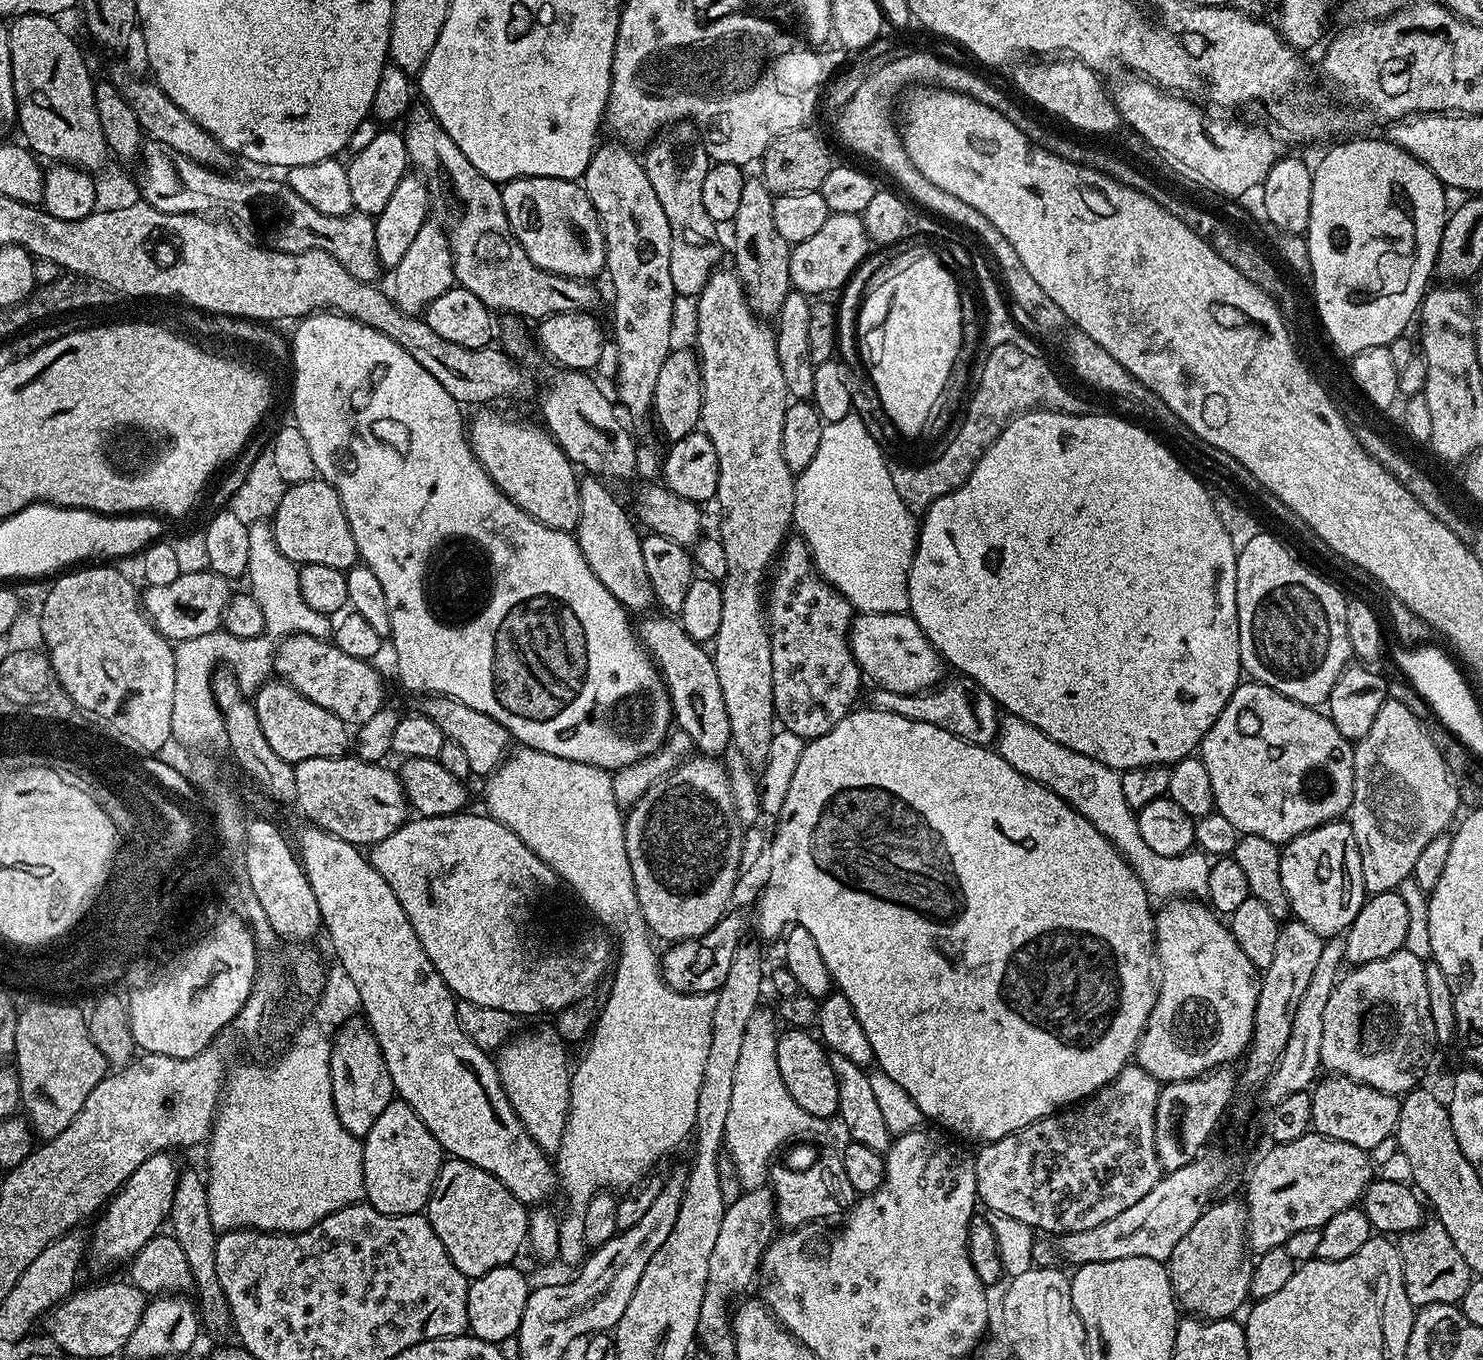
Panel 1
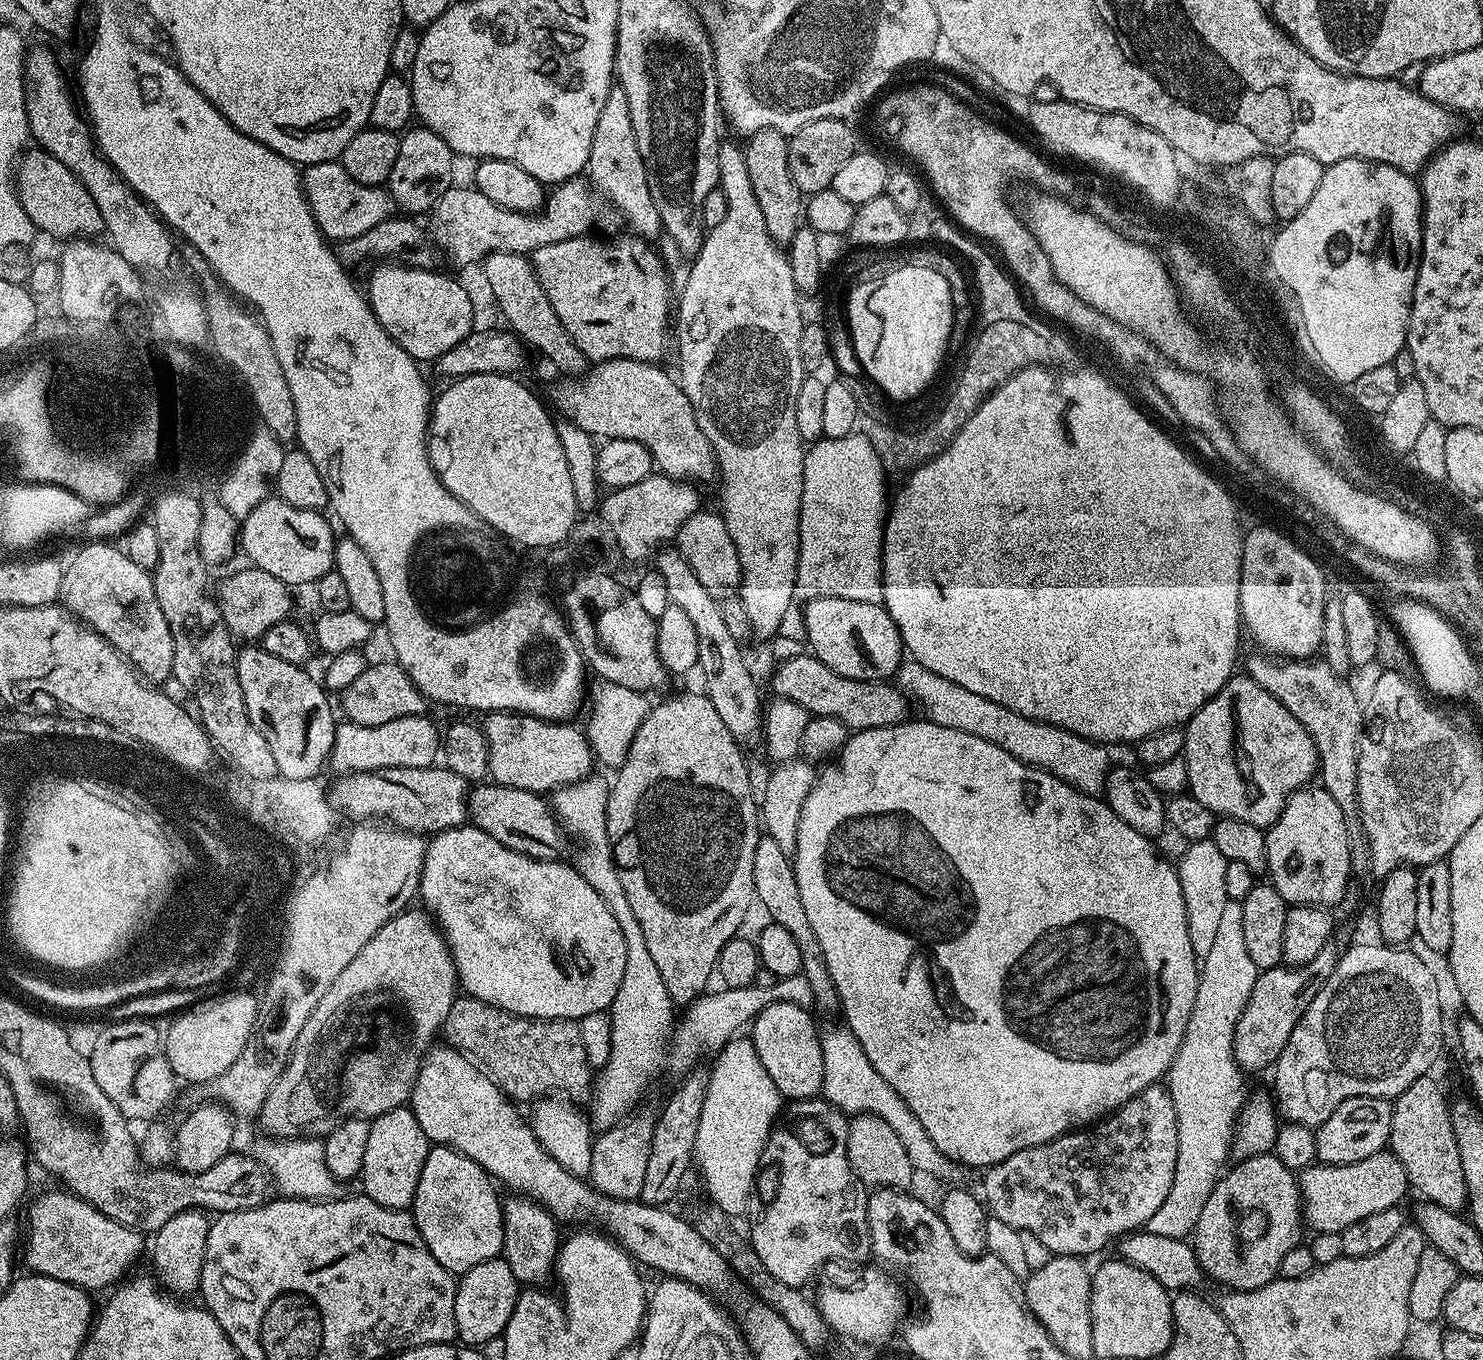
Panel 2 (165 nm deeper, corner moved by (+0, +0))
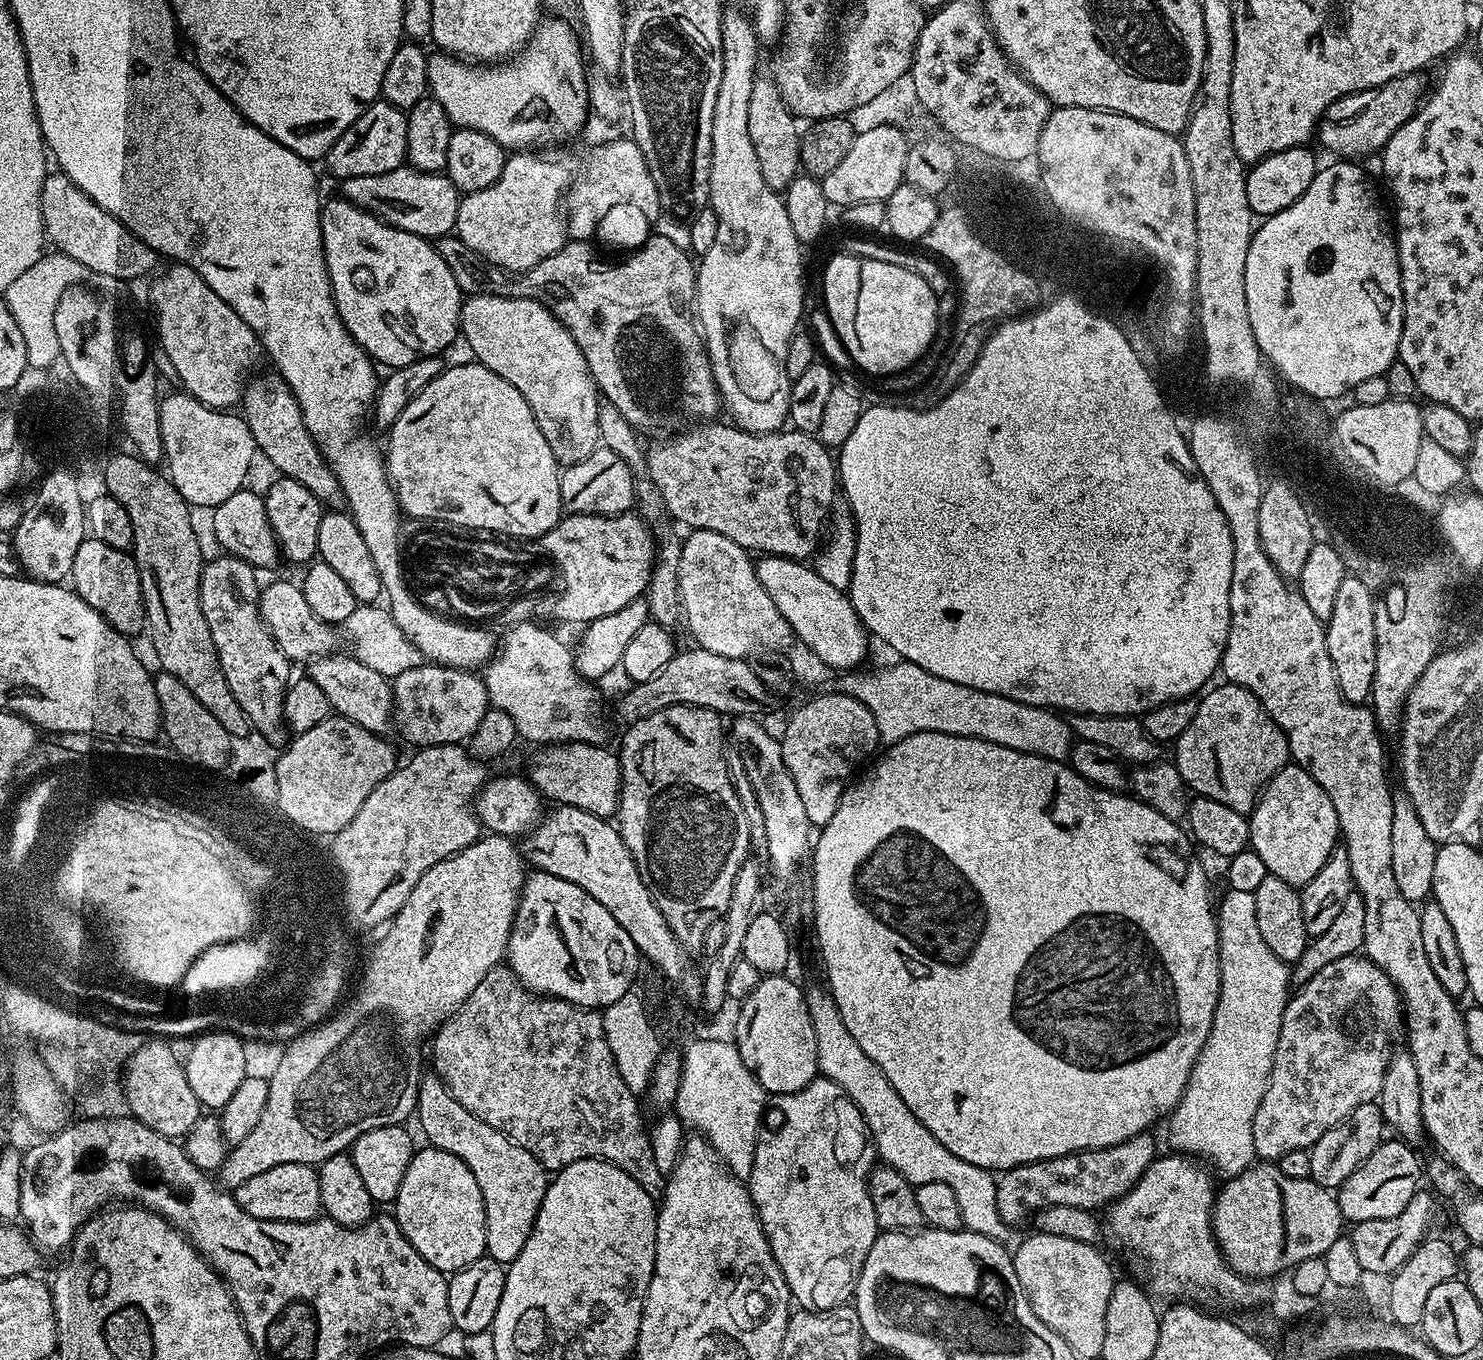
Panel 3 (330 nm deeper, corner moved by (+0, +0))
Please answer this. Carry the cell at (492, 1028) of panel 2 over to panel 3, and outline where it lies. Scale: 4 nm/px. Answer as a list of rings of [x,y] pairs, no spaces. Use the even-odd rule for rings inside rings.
[[[497,966],[490,969],[486,974],[486,978],[482,978],[482,982],[478,982],[478,986],[472,991],[467,1002],[451,1018],[445,1020],[436,1029],[434,1035],[431,1037],[431,1044],[433,1064],[431,1067],[434,1069],[435,1074],[444,1081],[449,1094],[454,1099],[457,1099],[470,1114],[476,1115],[482,1122],[489,1123],[494,1130],[500,1131],[518,1146],[528,1150],[534,1158],[542,1163],[545,1169],[559,1170],[579,1160],[595,1160],[599,1158],[608,1161],[610,1164],[616,1164],[624,1169],[624,1171],[629,1172],[634,1179],[640,1181],[649,1190],[656,1190],[656,1187],[658,1187],[657,1189],[661,1187],[662,1174],[656,1168],[656,1163],[652,1160],[650,1136],[646,1128],[644,1132],[644,1124],[640,1121],[640,1108],[636,1105],[636,1100],[638,1100],[637,1093],[631,1092],[626,1086],[626,1082],[622,1082],[622,1078],[618,1074],[616,1063],[610,1054],[610,1046],[606,1042],[604,1017],[599,1011],[577,1008],[576,1005],[567,1004],[564,1000],[557,1000],[529,992],[517,980],[511,968]]]

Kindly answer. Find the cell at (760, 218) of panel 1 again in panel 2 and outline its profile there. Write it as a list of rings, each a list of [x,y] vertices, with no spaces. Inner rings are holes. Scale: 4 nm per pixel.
[[[758,130],[747,137],[743,145],[746,170],[750,170],[750,186],[754,186],[754,198],[762,209],[766,230],[770,238],[781,246],[792,243],[794,234],[802,220],[802,193],[790,178],[790,158],[788,157],[788,136],[778,130]]]

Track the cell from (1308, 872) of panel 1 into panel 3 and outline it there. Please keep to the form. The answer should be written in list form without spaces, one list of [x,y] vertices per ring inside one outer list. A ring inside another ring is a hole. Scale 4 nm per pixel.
[[[1294,762],[1285,764],[1282,770],[1278,770],[1272,775],[1272,779],[1264,785],[1255,808],[1248,816],[1248,839],[1251,851],[1266,862],[1266,870],[1269,876],[1282,878],[1282,882],[1293,886],[1302,886],[1326,866],[1330,854],[1338,846],[1341,839],[1340,823],[1338,814],[1334,810],[1334,802],[1330,802],[1330,794],[1310,778],[1310,774],[1305,768],[1300,768]]]

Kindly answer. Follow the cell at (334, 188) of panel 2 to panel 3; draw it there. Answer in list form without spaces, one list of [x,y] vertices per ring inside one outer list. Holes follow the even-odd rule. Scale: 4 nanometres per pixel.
[[[411,166],[390,170],[390,174],[365,174],[362,178],[343,181],[343,199],[374,214],[398,230],[425,238],[447,236],[455,229],[462,193],[447,174],[419,172]]]

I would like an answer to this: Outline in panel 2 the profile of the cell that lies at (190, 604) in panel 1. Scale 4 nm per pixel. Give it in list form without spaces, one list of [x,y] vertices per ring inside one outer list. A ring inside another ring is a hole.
[[[244,566],[241,572],[228,576],[220,584],[218,603],[224,625],[233,637],[244,639],[244,642],[259,641],[261,636],[270,630],[270,626],[278,626],[278,622],[289,619],[292,613],[292,592],[289,585],[284,584],[274,574],[266,574],[266,570],[258,570]]]

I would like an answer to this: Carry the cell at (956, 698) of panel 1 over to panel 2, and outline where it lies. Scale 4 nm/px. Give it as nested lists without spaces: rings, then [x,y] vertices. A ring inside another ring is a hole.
[[[811,654],[781,660],[775,667],[772,688],[777,697],[798,703],[812,716],[838,718],[838,722],[842,722],[852,732],[884,728],[888,724],[903,724],[909,719],[910,701],[895,683],[842,678],[842,674],[834,674],[830,666]]]

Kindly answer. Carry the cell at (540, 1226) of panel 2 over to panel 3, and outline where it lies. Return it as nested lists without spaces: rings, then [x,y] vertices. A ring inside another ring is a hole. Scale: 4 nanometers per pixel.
[[[434,1072],[425,1073],[420,1080],[419,1098],[417,1100],[416,1119],[429,1139],[427,1140],[433,1147],[444,1149],[448,1153],[466,1162],[471,1173],[475,1176],[475,1182],[482,1191],[484,1200],[484,1213],[487,1216],[487,1255],[495,1258],[502,1265],[509,1265],[516,1260],[521,1248],[529,1240],[533,1230],[533,1224],[537,1218],[537,1212],[544,1201],[545,1190],[548,1185],[547,1171],[542,1163],[534,1158],[524,1147],[518,1146],[508,1136],[498,1130],[494,1130],[489,1123],[482,1122],[468,1110],[457,1099],[449,1094],[444,1085],[444,1081]]]

